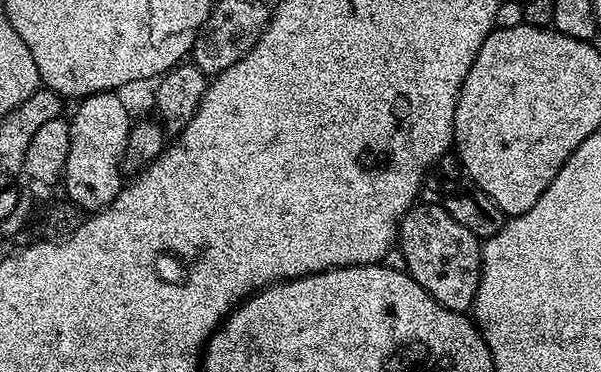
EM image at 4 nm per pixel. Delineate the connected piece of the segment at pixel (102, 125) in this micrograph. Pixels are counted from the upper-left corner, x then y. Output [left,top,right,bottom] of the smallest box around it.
[61,92,133,212]

